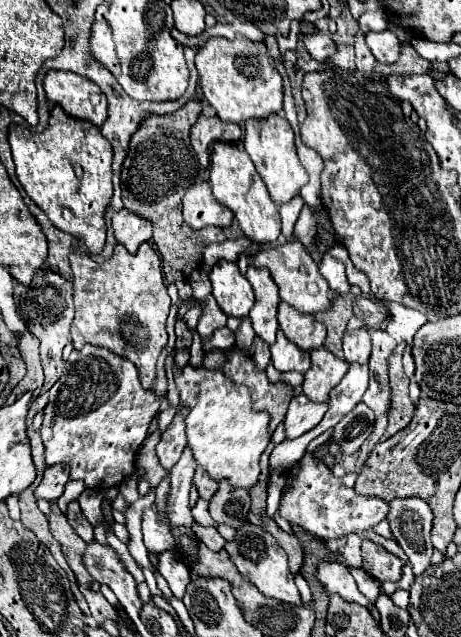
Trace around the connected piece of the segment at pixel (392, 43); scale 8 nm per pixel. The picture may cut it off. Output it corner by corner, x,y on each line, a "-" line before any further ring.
391,30
367,32
365,42
367,42
369,50
373,52
373,56
377,58
377,62
381,62
381,64
393,64
399,58
401,42
397,40
397,36

